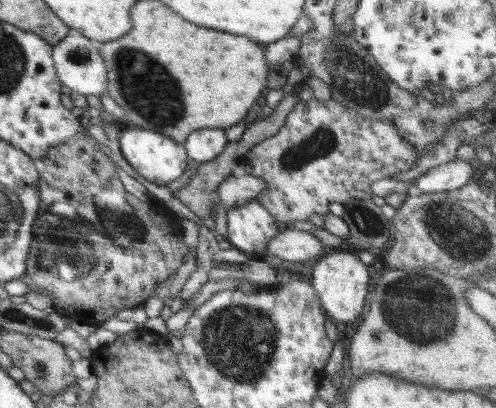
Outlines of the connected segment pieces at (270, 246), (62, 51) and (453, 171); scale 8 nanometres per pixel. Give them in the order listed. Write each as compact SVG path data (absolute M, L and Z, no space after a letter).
M282 227L266 245L266 253L294 263L318 260L322 258L322 252L324 252L324 245L310 231L292 227Z
M71 29L66 38L63 38L53 46L52 58L55 66L57 77L64 86L68 86L73 93L94 96L107 94L108 77L106 72L106 63L100 55L99 41L86 38L76 29Z
M457 157L456 160L431 168L426 174L419 176L410 194L460 189L472 180L474 172L474 160L461 160Z

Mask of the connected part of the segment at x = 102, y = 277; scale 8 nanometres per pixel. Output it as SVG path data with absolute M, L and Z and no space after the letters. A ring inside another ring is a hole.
M86 132L77 137L70 137L67 142L50 148L38 166L40 206L32 225L32 242L26 260L26 274L32 277L38 288L41 288L40 292L48 294L54 307L71 308L81 320L87 320L86 324L100 326L106 320L116 317L119 310L142 306L152 297L154 288L158 288L168 277L174 275L183 264L187 247L183 239L176 237L176 222L170 220L168 224L168 217L154 212L150 201L138 200L123 188L113 161L103 154L99 144L90 134ZM92 186L104 186L106 192L120 190L120 198L128 198L126 204L132 209L134 218L126 220L122 218L122 214L114 214L114 211L99 211L92 196ZM114 222L118 222L116 230L124 226L126 234L116 232Z

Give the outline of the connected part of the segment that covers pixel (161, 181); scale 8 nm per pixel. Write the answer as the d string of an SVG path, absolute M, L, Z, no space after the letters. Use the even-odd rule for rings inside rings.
M146 128L124 130L120 136L118 150L140 176L156 186L166 187L169 183L169 186L172 186L183 176L188 166L187 153L183 144L178 144L170 137L154 132L154 130L146 130Z

